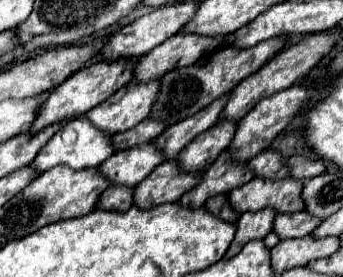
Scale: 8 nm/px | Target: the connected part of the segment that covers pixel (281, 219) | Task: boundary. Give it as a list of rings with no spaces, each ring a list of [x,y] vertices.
[[[299,211],[299,213],[285,213],[285,215],[277,215],[275,219],[275,233],[281,237],[281,239],[287,239],[287,237],[305,237],[305,235],[311,235],[319,225],[321,225],[323,219],[319,217],[313,217],[309,215],[307,211]]]

